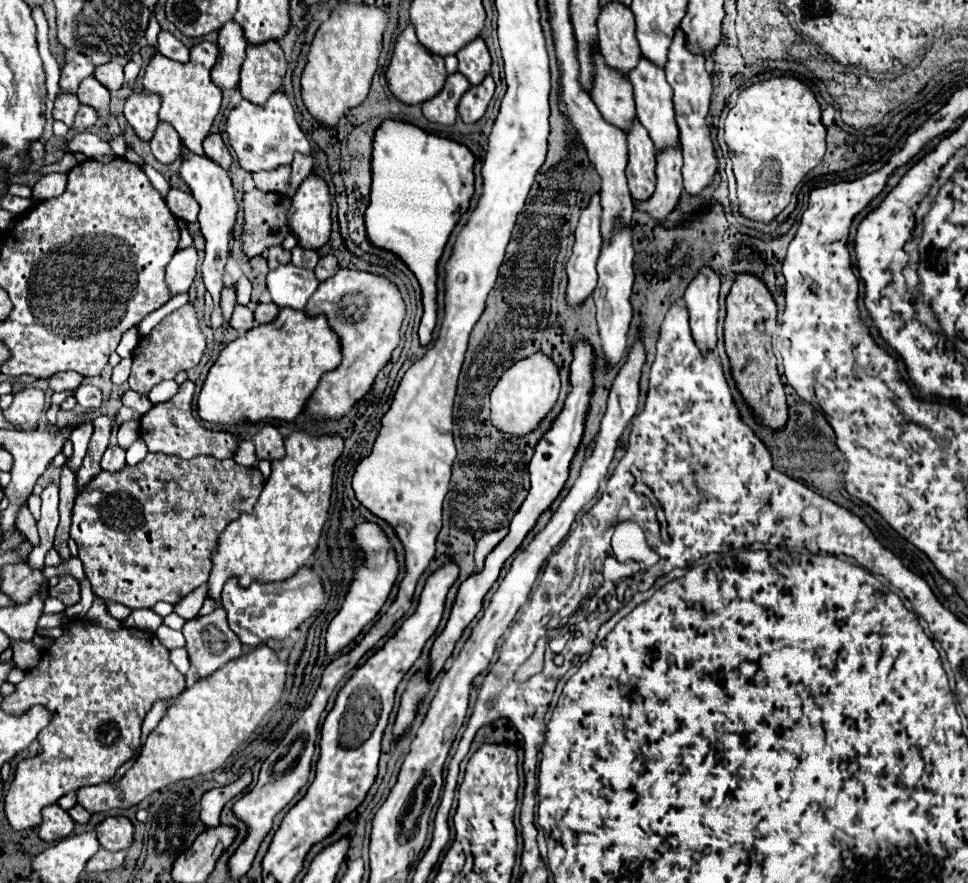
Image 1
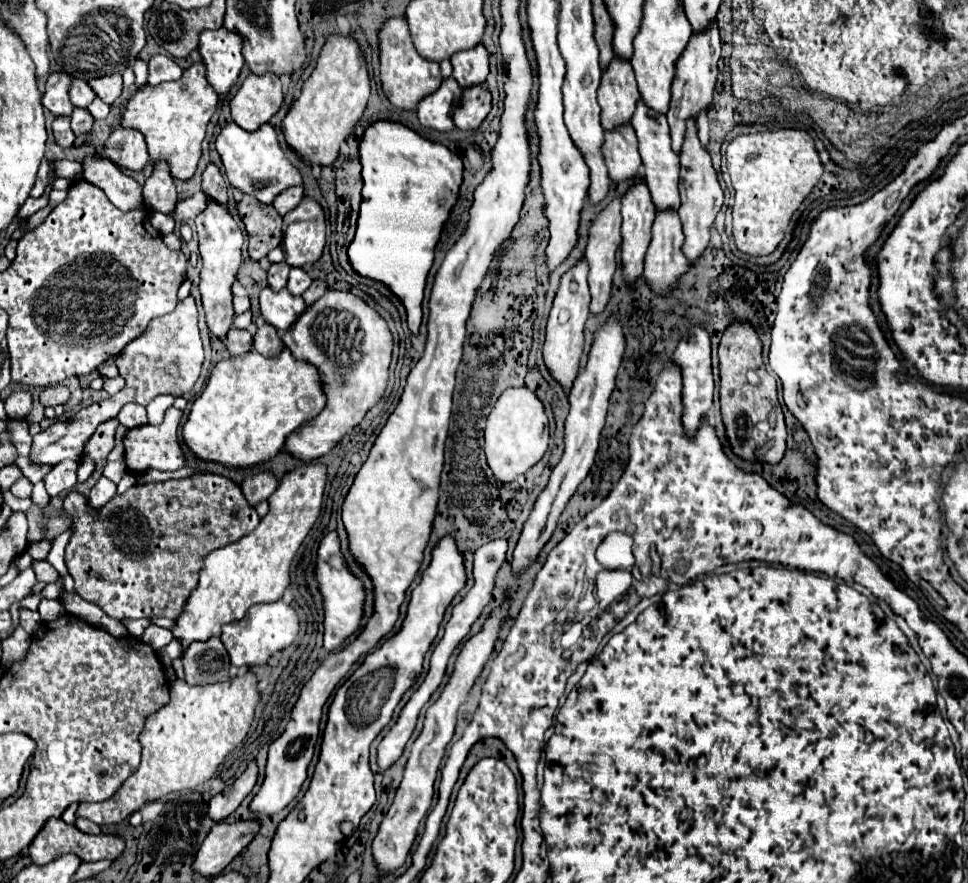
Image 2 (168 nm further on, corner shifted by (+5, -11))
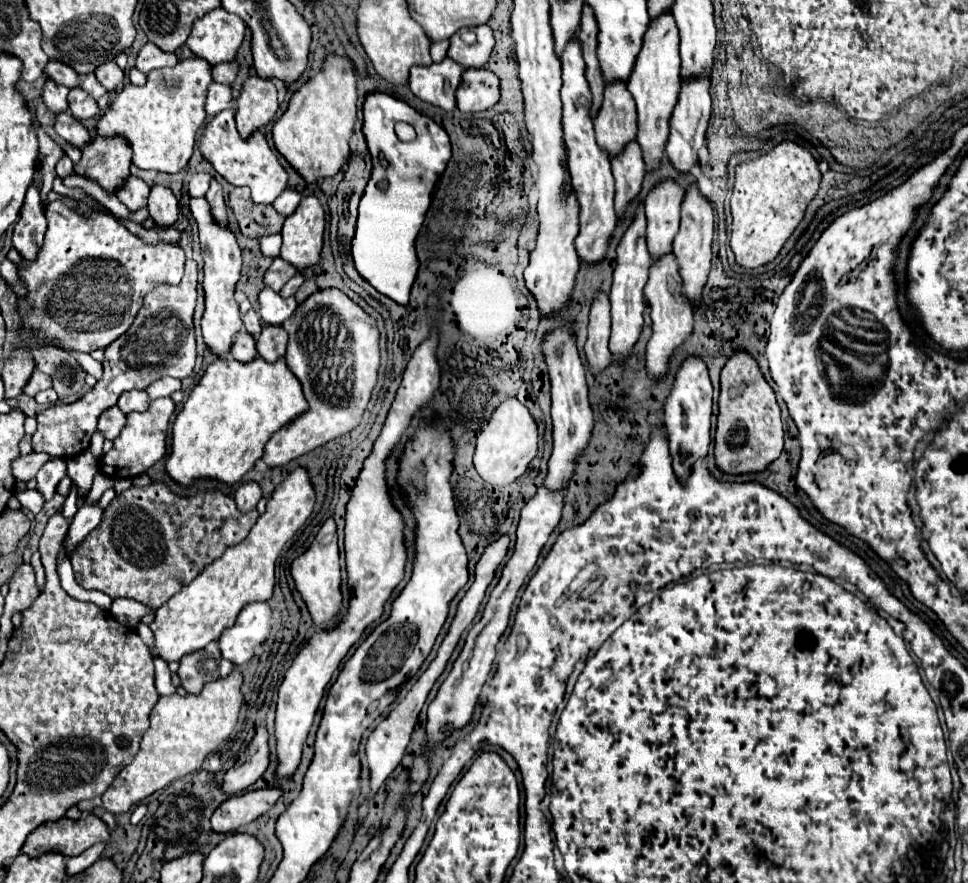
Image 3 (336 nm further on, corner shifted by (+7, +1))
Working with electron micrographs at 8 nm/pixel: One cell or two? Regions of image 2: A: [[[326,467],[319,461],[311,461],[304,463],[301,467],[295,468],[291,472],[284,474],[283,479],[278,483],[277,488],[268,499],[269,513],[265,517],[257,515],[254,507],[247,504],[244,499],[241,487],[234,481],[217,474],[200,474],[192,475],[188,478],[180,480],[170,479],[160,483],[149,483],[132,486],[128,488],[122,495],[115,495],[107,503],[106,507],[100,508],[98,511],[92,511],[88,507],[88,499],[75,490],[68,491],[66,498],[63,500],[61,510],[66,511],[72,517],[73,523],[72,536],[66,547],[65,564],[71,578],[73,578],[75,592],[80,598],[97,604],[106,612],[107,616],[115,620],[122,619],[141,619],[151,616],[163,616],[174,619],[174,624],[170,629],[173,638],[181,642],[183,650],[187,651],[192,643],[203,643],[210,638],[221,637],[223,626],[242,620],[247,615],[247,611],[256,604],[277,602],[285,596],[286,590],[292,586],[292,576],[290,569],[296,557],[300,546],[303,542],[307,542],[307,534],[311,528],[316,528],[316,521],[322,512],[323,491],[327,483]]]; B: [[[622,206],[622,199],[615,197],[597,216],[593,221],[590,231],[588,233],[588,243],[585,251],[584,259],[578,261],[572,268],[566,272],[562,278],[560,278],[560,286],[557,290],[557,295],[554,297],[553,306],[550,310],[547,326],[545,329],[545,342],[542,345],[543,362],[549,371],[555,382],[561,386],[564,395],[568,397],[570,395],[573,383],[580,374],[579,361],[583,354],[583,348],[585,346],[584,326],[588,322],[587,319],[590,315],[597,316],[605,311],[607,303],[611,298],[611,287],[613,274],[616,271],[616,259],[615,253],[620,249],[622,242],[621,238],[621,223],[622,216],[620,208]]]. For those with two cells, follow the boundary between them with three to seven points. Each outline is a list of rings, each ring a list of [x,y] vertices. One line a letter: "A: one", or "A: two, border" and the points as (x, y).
A: two, border (261, 517), (248, 533), (214, 549), (205, 558), (195, 587), (173, 618)
B: two, border (584, 259), (587, 262), (587, 284), (590, 296), (588, 311), (590, 314)

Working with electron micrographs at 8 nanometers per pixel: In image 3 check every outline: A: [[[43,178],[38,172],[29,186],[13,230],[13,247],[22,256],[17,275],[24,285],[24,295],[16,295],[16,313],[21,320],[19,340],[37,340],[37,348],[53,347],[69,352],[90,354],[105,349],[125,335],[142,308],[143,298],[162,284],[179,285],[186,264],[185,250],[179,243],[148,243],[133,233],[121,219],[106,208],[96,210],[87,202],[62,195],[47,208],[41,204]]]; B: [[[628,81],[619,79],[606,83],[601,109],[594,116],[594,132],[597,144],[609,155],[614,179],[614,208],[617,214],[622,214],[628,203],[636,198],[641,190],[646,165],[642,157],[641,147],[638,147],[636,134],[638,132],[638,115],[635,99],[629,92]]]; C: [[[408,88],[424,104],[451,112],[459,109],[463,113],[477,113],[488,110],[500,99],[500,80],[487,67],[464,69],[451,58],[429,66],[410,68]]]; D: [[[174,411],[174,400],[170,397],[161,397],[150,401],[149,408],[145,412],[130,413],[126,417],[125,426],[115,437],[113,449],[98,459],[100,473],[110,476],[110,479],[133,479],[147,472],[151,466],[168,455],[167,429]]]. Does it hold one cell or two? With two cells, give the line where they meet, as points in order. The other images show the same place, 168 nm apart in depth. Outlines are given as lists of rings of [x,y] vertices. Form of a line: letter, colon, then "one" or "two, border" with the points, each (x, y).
A: two, border (44, 209), (43, 214), (46, 227), (41, 246), (33, 259), (22, 258)
B: two, border (635, 139), (623, 149), (611, 158)
C: two, border (464, 69), (455, 91), (456, 108)
D: one

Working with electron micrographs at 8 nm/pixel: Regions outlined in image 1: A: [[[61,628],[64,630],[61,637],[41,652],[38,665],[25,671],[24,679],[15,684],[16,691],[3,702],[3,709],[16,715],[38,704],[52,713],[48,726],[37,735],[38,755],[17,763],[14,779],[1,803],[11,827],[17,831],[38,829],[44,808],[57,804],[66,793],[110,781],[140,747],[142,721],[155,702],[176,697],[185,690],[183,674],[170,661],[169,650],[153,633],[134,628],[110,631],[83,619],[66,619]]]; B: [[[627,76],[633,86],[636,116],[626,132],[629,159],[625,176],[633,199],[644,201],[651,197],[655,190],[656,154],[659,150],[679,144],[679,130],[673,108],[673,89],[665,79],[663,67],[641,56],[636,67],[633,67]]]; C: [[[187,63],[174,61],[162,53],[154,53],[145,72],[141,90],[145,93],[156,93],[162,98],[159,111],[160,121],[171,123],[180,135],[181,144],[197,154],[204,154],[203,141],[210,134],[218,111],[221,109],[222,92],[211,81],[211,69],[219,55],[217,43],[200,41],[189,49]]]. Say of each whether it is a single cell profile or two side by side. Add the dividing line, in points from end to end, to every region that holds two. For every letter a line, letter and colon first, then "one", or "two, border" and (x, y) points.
A: one
B: two, border (636, 115), (653, 143), (656, 152)
C: one

